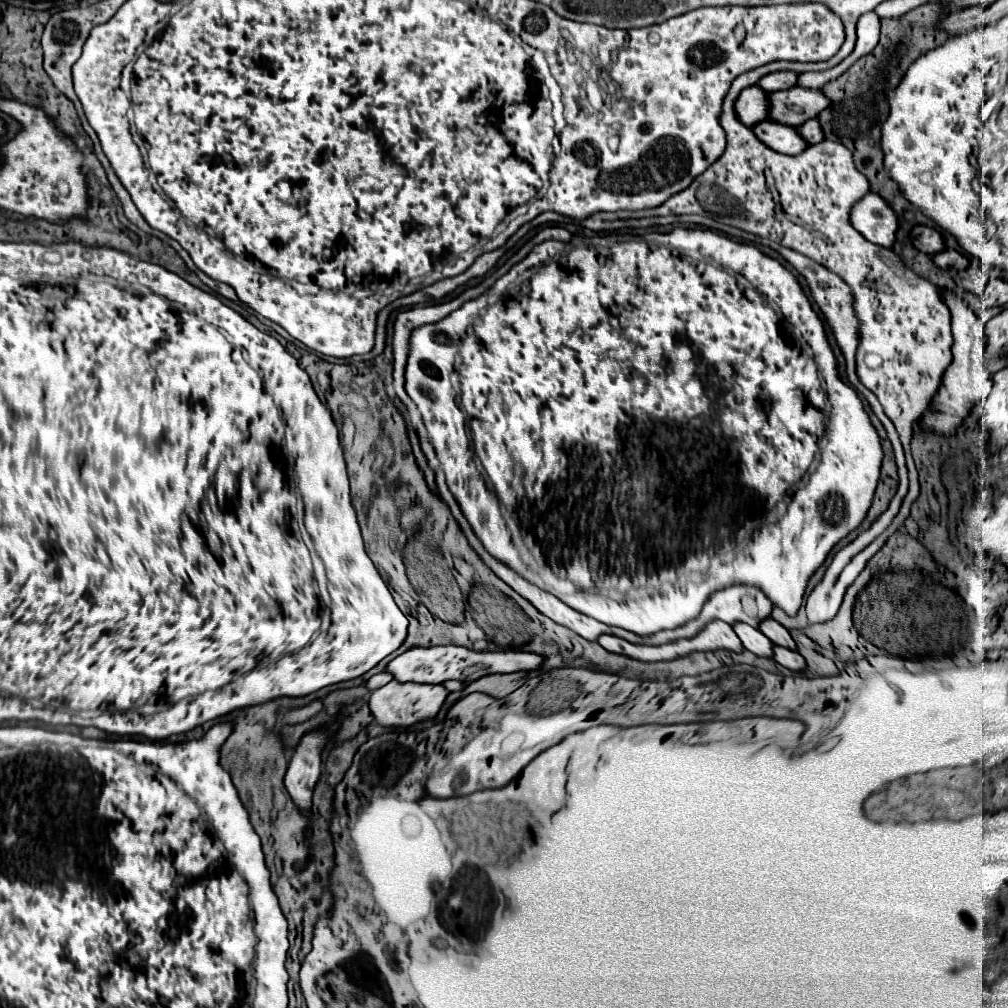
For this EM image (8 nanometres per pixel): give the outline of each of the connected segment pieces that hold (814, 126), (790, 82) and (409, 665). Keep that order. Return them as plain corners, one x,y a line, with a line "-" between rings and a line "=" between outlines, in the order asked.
812,118
812,120
808,120
804,126
800,126
798,132
800,132
800,136
804,136
804,140
808,140
810,146
812,146
812,144
818,144
818,142
824,140
824,134
822,134
820,124
818,124
816,118
=
772,72
764,78
758,80
758,86
764,92
778,92
778,90
788,90
796,84
796,72
=
432,646
432,648
410,648
396,656
384,668
398,682
414,684
444,684
446,680
474,682
488,674
508,674
518,670
536,670
542,666
542,656
532,652
474,652
462,646

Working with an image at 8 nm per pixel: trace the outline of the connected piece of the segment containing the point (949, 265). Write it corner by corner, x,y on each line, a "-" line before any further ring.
942,250
938,254
932,256
932,262
938,266
938,268
944,268
944,270
964,270
968,266
968,260
956,252
956,250

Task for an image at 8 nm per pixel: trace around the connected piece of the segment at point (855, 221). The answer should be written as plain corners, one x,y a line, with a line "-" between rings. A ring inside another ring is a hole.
868,192
862,200
858,200
852,208
850,222
868,242
882,248
890,248
896,240
896,214
878,194

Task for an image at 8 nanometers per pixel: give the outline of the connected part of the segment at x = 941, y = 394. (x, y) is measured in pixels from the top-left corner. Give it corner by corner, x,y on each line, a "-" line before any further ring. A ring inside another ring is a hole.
954,292
944,294
944,302
952,314
952,332
954,332
952,354
954,354
954,360
952,360
950,368
946,370
942,386
930,404
932,410
926,410
920,422
922,422
922,428
926,428
926,430
938,432
938,434
952,434
960,426
962,418
970,412
970,408
976,402
986,398
986,394
992,388
992,380
990,380
990,374
988,374
984,360
982,360
984,324
976,318
974,310
968,308
968,304
960,296
956,296
-
976,320
978,320
978,324
976,324

